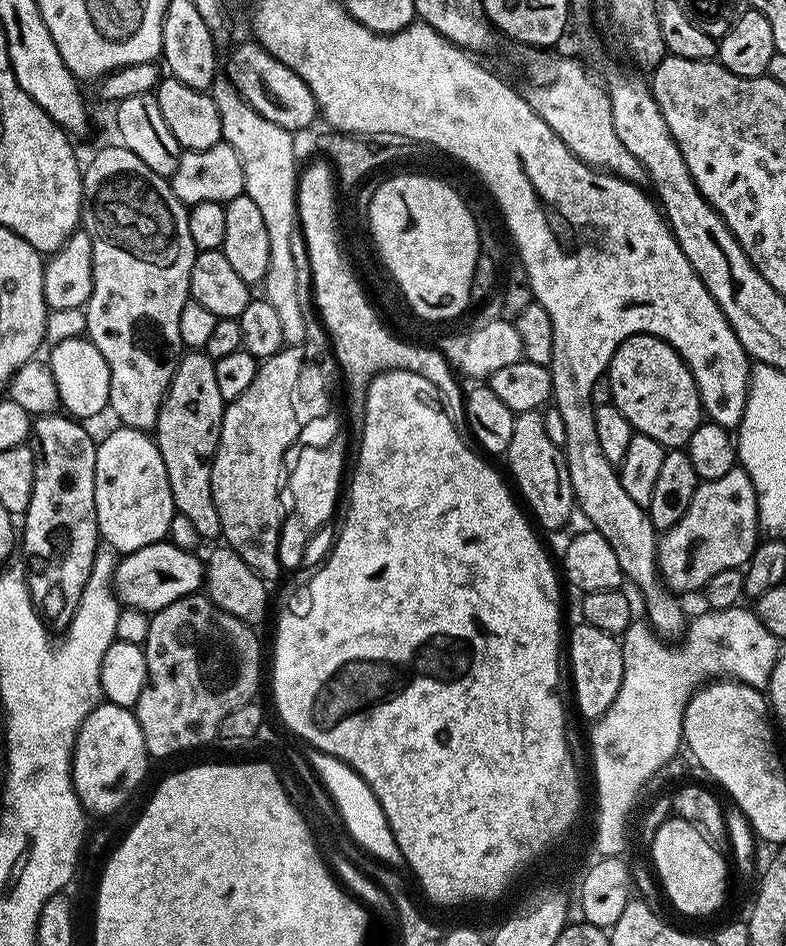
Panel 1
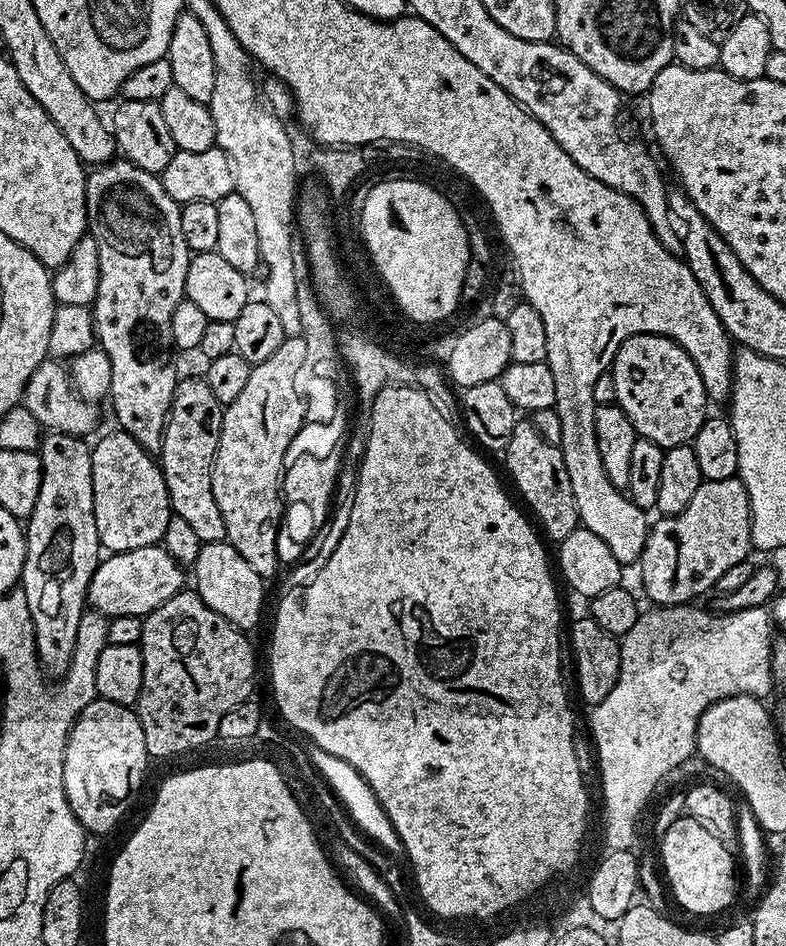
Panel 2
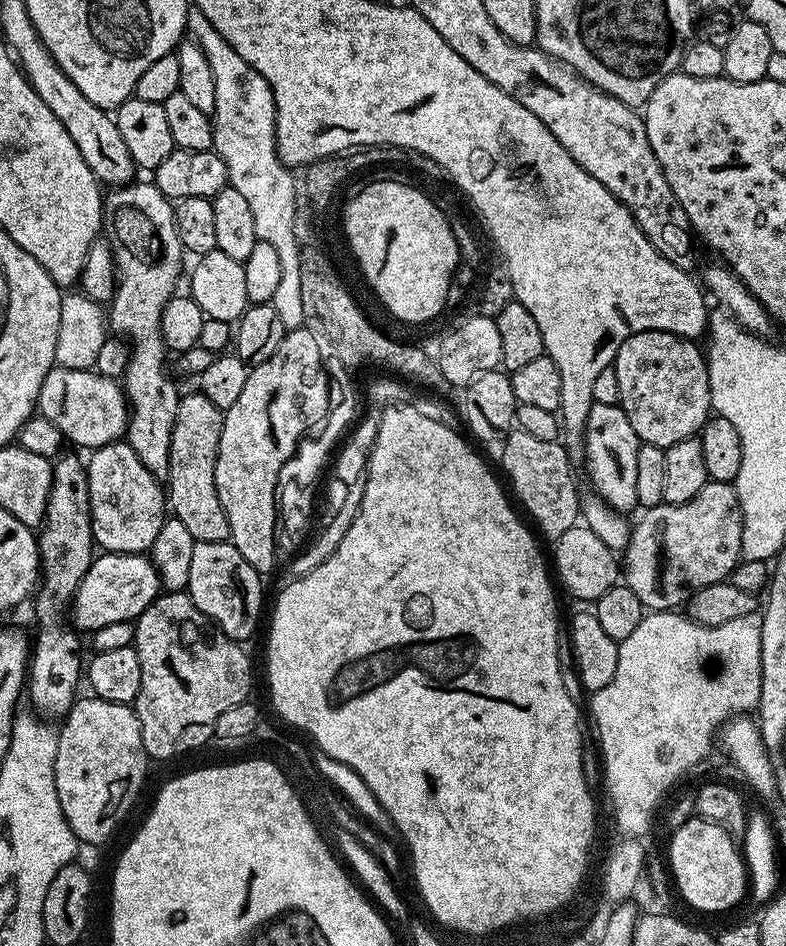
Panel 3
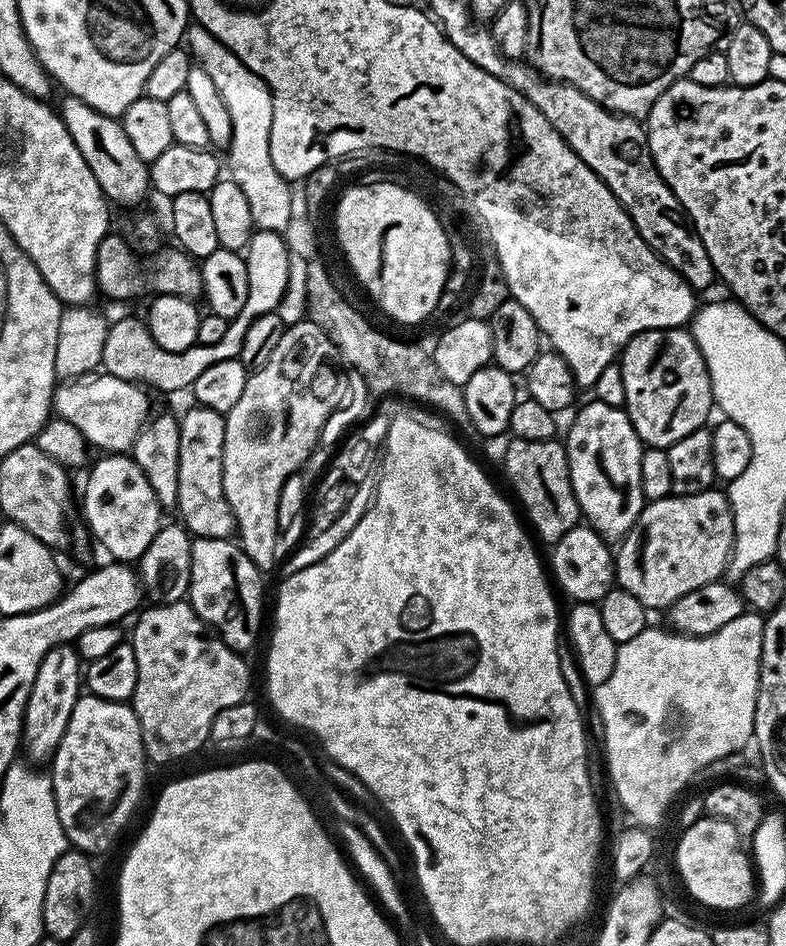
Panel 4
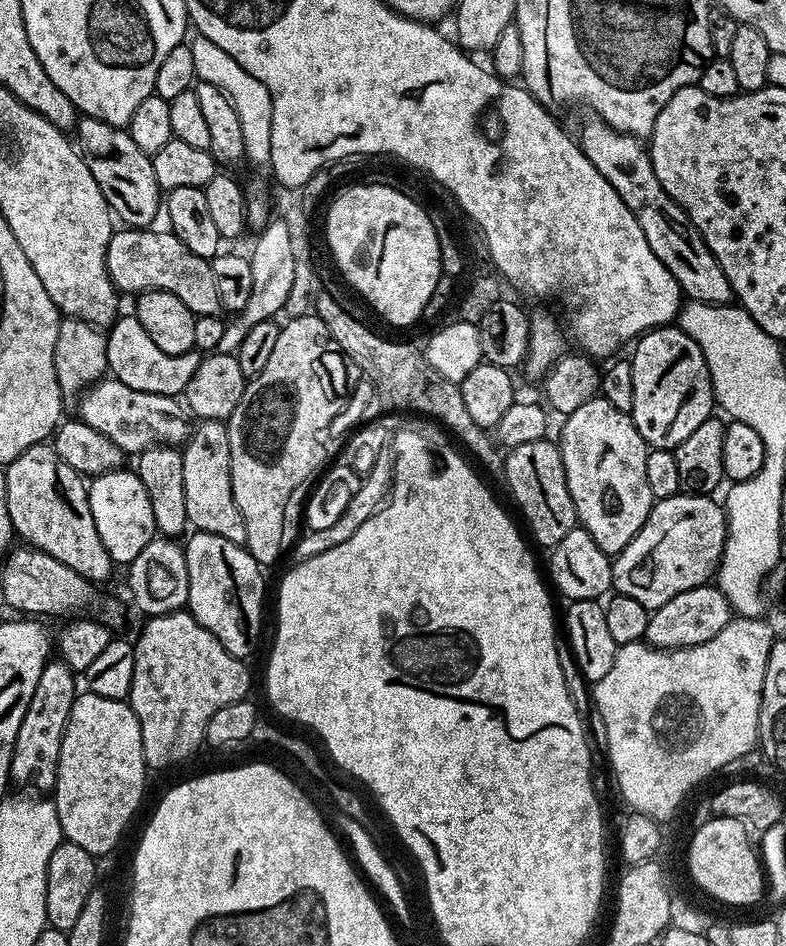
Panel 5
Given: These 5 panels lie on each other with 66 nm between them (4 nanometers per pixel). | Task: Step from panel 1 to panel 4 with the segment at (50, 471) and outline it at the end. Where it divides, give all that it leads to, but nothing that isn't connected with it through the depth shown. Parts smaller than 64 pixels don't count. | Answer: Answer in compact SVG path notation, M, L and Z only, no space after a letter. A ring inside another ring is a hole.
M71 643L59 644L56 648L50 649L42 658L24 711L22 752L23 755L25 752L29 756L25 757L33 765L47 765L56 755L56 747L62 742L62 734L66 734L70 714L74 714L74 706L80 700L81 695L82 657Z

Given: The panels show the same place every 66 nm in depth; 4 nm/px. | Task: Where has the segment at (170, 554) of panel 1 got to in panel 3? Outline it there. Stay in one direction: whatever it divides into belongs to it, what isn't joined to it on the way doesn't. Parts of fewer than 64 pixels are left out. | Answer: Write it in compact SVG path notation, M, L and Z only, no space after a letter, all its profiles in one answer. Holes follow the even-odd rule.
M104 552L92 561L90 570L82 578L78 590L72 595L70 620L81 633L91 634L113 622L136 621L161 595L162 585L156 567L147 555L134 552Z

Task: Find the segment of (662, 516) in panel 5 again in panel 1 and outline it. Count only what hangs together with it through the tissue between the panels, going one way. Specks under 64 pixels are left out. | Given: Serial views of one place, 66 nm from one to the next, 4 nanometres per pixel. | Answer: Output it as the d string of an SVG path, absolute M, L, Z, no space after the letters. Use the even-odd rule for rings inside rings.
M737 466L730 470L730 474L722 474L722 478L703 481L694 490L694 499L690 502L690 510L686 510L684 517L659 537L656 546L656 566L660 578L670 592L699 593L710 582L710 578L714 578L714 574L722 574L722 570L731 568L743 569L747 565L748 561L752 559L752 553L758 547L756 532L760 531L760 515L758 514L754 482L750 482L750 478L743 468Z

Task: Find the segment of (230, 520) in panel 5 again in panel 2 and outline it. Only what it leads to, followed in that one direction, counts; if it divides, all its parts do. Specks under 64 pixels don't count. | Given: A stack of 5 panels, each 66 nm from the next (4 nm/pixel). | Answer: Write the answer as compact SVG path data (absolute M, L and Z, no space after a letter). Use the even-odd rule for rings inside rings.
M196 376L189 380L181 379L176 386L158 453L158 463L164 471L172 511L193 528L201 545L213 544L226 537L226 522L222 522L222 510L218 510L218 502L214 502L212 481L224 409L225 405L220 404L210 391L207 379L200 377L199 380Z

